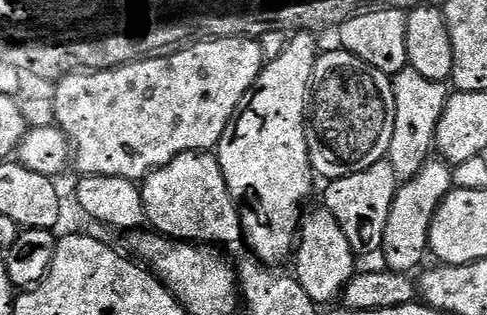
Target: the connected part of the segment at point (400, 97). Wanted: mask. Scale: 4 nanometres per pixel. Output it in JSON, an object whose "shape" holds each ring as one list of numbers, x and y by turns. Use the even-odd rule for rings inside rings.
{"shape":[[407,67,393,77,394,101,396,102,396,126,392,130,391,149,403,148,406,151,406,165,400,168,401,175,409,178,415,176,423,164,431,159,434,148,434,134,440,114,446,105,448,88,446,84,432,82,424,74]]}

